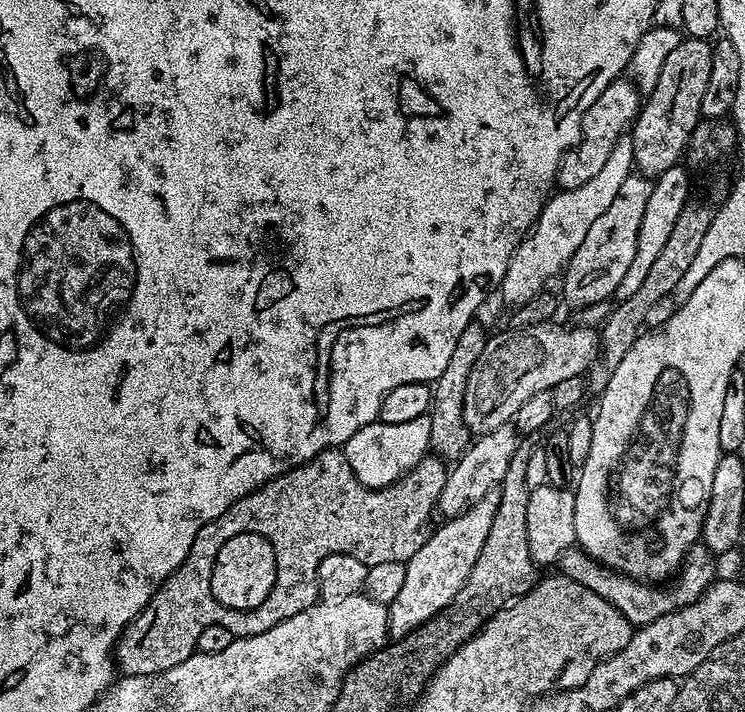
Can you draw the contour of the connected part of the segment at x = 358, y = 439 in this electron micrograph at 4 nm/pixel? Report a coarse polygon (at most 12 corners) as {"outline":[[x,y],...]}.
{"outline":[[428,415],[377,420],[342,446],[364,486],[385,488],[429,453]]}

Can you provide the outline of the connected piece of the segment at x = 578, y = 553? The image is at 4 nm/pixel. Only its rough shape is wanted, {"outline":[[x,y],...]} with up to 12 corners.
{"outline":[[703,542],[667,586],[600,564],[579,546],[559,575],[606,598],[634,626],[690,606],[717,579]]}

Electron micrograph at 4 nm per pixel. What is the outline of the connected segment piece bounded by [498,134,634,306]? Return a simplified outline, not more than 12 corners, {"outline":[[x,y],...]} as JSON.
{"outline":[[625,134],[594,174],[549,195],[498,295],[519,306],[549,287],[633,175]]}

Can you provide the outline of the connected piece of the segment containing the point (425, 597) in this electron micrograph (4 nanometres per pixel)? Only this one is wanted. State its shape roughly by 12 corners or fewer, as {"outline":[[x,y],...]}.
{"outline":[[499,488],[406,561],[388,605],[401,640],[450,606],[490,535]]}

